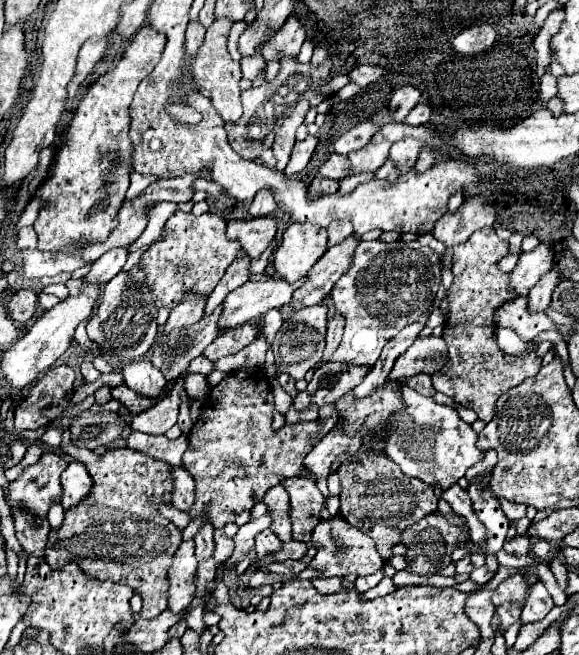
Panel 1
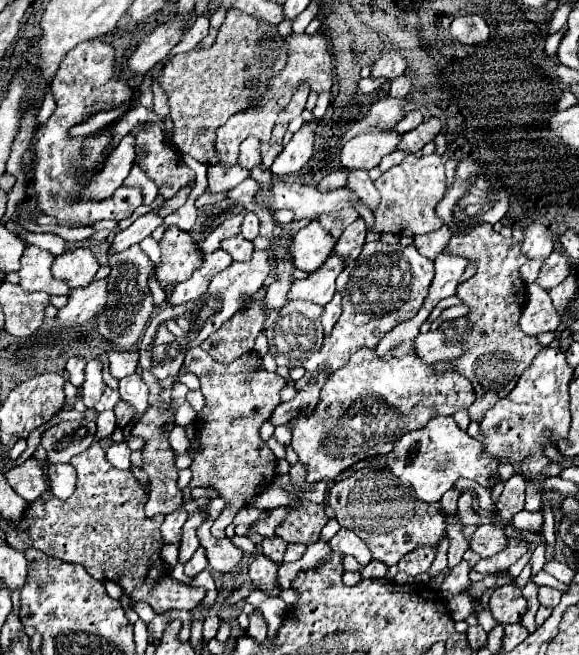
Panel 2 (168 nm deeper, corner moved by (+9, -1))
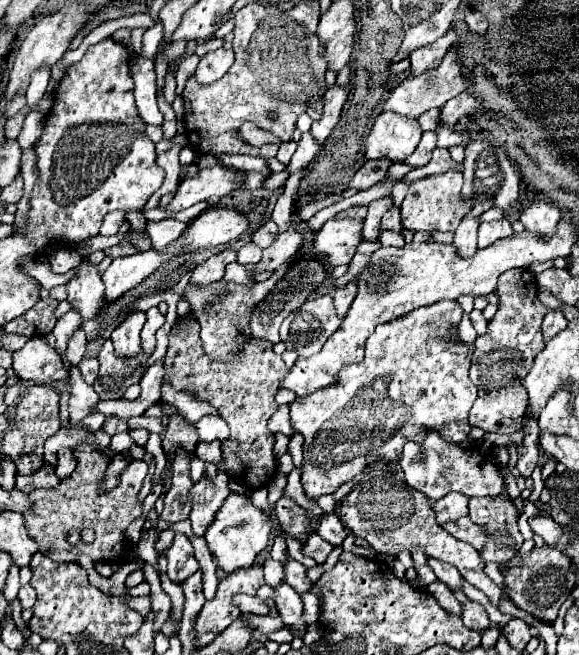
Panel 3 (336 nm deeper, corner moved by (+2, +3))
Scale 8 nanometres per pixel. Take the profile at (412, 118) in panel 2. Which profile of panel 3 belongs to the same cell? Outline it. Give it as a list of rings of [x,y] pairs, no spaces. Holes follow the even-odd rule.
[[[432,108],[430,112],[418,116],[418,124],[422,130],[436,130],[438,128],[438,116],[440,116],[440,108]]]

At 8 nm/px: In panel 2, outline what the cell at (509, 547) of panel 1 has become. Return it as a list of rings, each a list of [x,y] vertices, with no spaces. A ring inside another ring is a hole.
[[[483,524],[475,530],[475,534],[471,536],[471,550],[475,550],[481,558],[489,558],[495,552],[503,550],[507,546],[507,536],[503,528],[491,526],[491,524]]]

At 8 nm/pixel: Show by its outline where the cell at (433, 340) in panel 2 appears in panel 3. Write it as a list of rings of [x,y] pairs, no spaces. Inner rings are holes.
[[[472,310],[472,312],[470,312],[470,318],[472,318],[472,326],[474,326],[474,330],[478,332],[478,336],[482,336],[482,334],[486,332],[486,324],[488,324],[488,320],[482,316],[480,310]]]

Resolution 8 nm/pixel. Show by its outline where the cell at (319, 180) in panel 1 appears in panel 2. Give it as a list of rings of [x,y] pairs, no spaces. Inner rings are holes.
[[[337,170],[337,172],[331,172],[331,174],[327,174],[321,182],[319,182],[319,186],[317,186],[317,190],[321,190],[321,192],[329,192],[329,190],[337,190],[337,188],[345,188],[347,186],[347,172],[343,172],[343,170]]]

